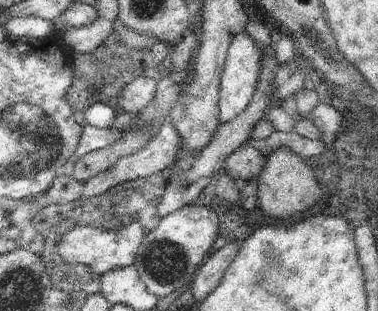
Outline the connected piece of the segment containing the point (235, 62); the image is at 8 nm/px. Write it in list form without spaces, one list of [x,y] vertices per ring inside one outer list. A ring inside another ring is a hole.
[[[246,30],[240,31],[234,36],[233,42],[228,48],[225,66],[221,73],[219,121],[222,124],[233,120],[247,108],[258,85],[261,66],[262,53],[256,40]]]

